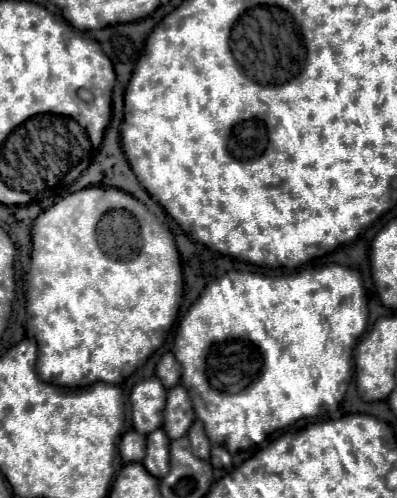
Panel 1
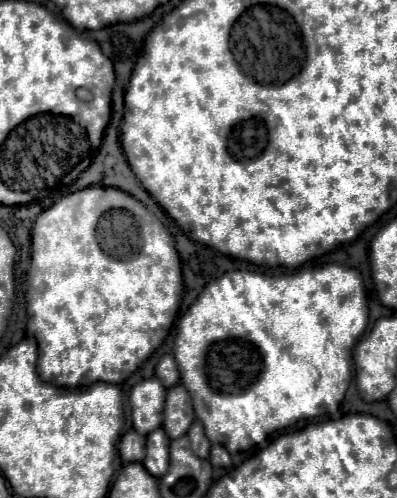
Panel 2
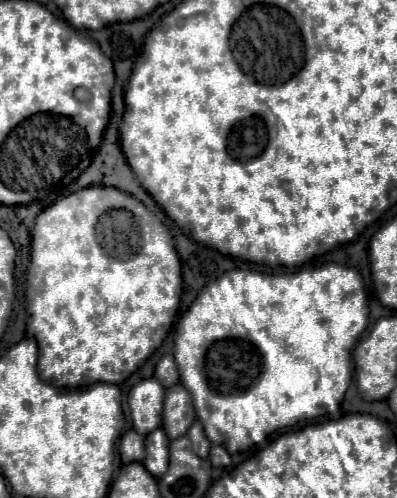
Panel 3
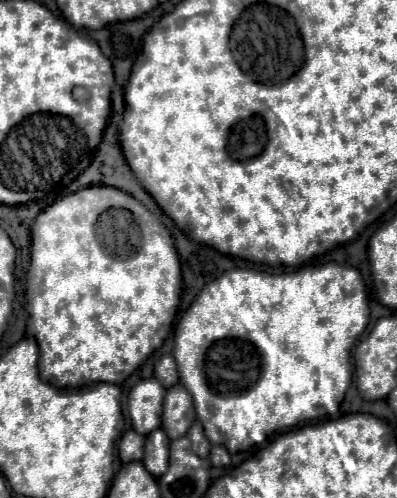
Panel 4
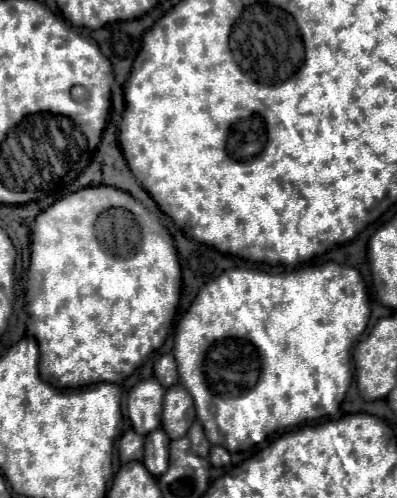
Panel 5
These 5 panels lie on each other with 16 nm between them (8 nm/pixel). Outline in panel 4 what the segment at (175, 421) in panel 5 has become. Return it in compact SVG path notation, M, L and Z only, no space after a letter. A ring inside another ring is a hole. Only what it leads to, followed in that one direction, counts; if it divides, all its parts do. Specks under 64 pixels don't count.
M174 384L172 388L168 388L162 412L162 428L168 434L168 438L182 438L188 432L194 418L196 412L192 396L188 396L188 390L182 384Z

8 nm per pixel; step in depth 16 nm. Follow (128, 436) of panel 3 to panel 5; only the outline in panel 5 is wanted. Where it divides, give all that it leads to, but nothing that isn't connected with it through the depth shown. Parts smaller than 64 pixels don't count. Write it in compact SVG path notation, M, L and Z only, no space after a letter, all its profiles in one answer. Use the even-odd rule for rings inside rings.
M126 430L120 438L118 452L120 452L122 462L142 460L142 456L144 456L144 436L136 434L134 430Z

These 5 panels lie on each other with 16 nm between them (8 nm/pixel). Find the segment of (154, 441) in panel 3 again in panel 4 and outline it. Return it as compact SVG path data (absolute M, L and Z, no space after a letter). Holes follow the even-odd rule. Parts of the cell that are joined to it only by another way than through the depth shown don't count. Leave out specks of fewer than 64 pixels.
M158 428L156 432L150 432L146 436L146 456L144 466L152 476L162 476L168 470L168 436L164 436L164 430Z

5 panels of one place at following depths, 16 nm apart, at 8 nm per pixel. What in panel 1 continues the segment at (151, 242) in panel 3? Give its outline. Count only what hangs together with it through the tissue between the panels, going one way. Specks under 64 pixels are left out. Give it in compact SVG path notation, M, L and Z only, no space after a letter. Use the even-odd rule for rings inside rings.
M88 186L84 190L78 190L74 194L68 194L60 202L56 202L52 208L44 210L32 228L32 260L30 260L30 270L26 276L28 282L28 330L38 342L38 358L36 361L36 371L38 376L54 386L62 388L78 388L78 386L90 386L94 382L108 382L108 384L122 384L166 338L178 318L178 311L183 296L183 273L180 254L176 250L174 236L154 222L154 218L148 218L148 208L136 200L134 196L118 190L118 188L106 188L106 186Z

